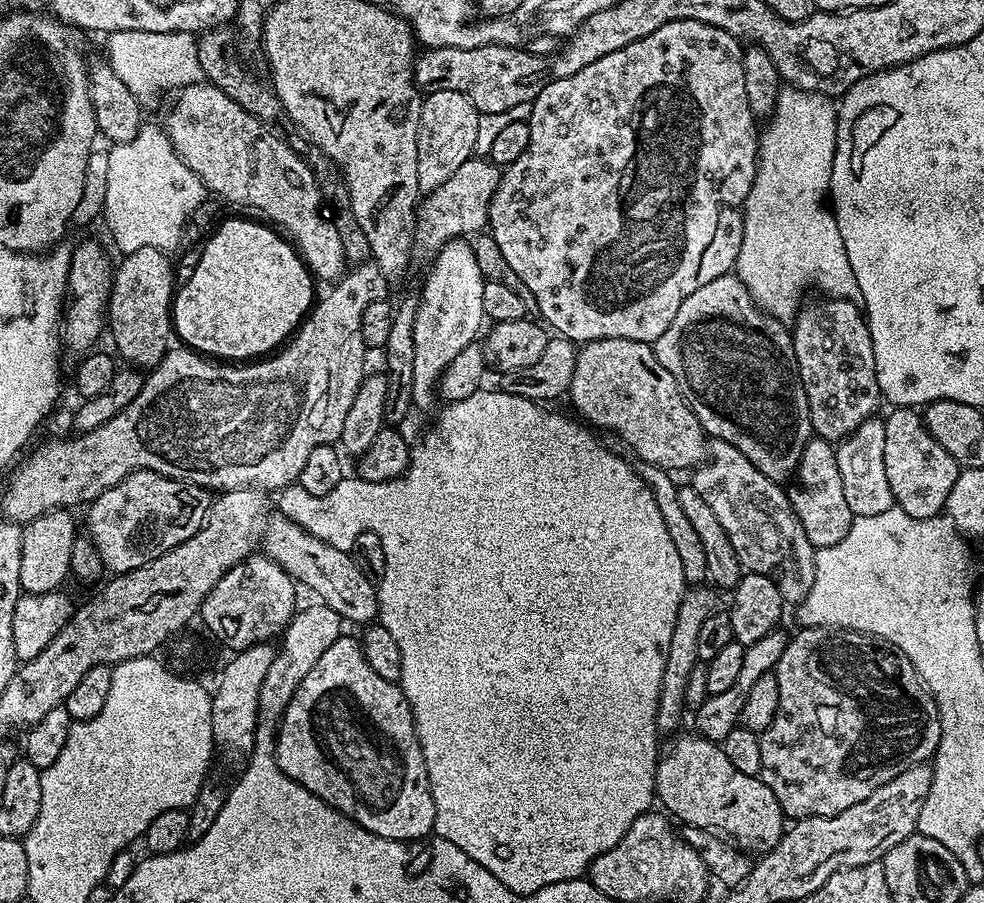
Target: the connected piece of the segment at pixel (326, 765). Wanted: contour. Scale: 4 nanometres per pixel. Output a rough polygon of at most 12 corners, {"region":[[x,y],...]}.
{"region":[[341,634],[278,722],[277,769],[387,840],[436,807],[399,683]]}

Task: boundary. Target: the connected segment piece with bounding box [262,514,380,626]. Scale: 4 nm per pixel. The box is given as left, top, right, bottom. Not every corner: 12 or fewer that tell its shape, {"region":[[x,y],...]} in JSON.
{"region":[[272,514],[270,557],[341,621],[367,626],[377,585],[345,549]]}

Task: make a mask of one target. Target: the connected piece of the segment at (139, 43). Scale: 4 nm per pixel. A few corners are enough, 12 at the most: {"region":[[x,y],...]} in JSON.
{"region":[[122,30],[106,64],[136,97],[201,83],[191,32]]}

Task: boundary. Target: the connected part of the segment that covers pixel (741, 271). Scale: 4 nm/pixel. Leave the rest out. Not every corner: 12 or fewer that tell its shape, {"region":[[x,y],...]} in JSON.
{"region":[[781,87],[735,275],[795,321],[813,284],[862,298],[824,216],[837,105]]}

